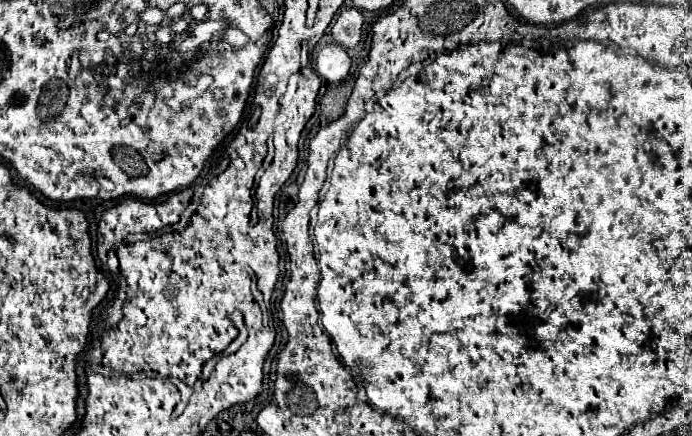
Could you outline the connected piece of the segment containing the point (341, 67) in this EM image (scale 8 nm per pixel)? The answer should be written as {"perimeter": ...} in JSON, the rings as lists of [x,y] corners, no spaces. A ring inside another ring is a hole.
{"perimeter":[[[333,43],[317,53],[315,67],[319,77],[323,77],[327,83],[341,83],[351,69],[351,59],[343,47]]]}

